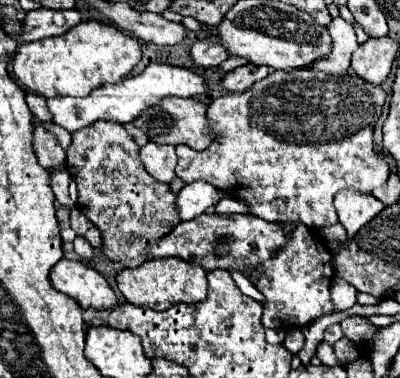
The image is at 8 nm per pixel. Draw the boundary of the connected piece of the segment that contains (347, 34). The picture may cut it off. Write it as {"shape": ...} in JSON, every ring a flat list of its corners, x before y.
{"shape":[[335,17,327,25,327,33,331,37,331,53,323,59,313,61,311,65,307,65,307,69,323,71,329,75,345,75,351,67,351,55,359,45,355,39,355,29,345,19]]}

